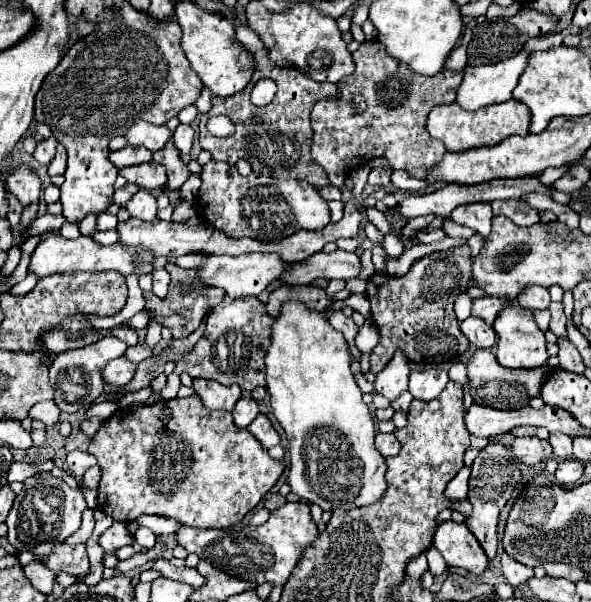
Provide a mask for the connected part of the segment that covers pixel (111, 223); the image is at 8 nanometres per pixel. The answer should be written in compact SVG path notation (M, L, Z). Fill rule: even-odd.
M102 213L96 217L96 231L108 231L116 228L119 220L115 215Z

